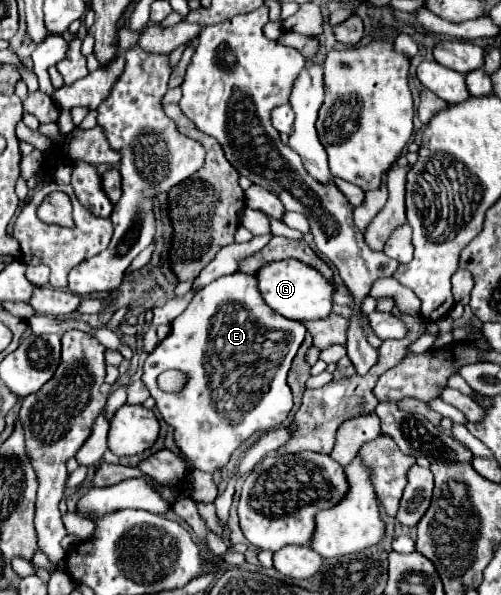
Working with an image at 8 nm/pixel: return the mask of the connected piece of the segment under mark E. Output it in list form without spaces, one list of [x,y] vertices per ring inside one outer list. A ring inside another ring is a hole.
[[[235,272],[221,276],[193,296],[183,314],[171,322],[169,336],[147,356],[143,364],[145,374],[141,378],[151,392],[151,398],[155,400],[163,420],[173,428],[175,444],[191,470],[201,470],[207,474],[223,470],[231,454],[251,434],[267,432],[283,424],[293,408],[291,390],[285,378],[303,338],[305,328],[299,322],[283,318],[281,314],[269,310],[265,302],[261,302],[255,276],[251,274]],[[171,368],[181,370],[187,376],[185,386],[175,394],[163,392],[157,386],[157,376]]]

